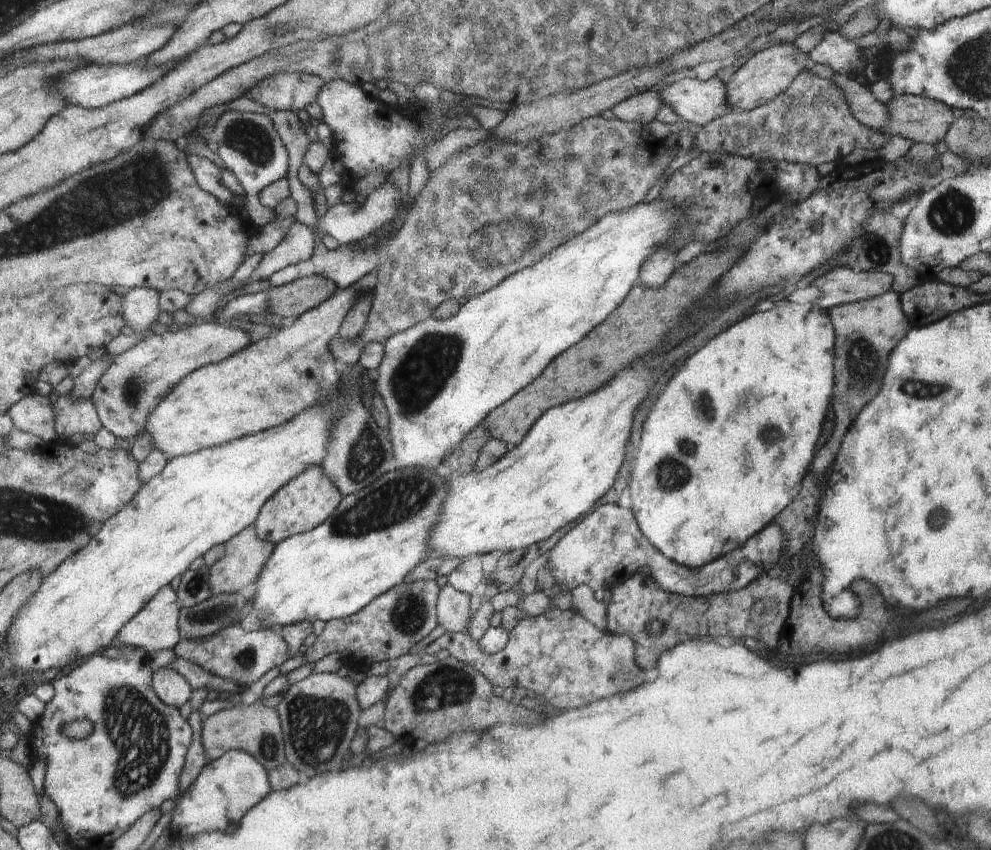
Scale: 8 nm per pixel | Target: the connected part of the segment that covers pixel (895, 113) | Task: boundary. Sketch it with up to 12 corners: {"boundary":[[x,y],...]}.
{"boundary":[[900,94],[886,134],[943,147],[952,107]]}

